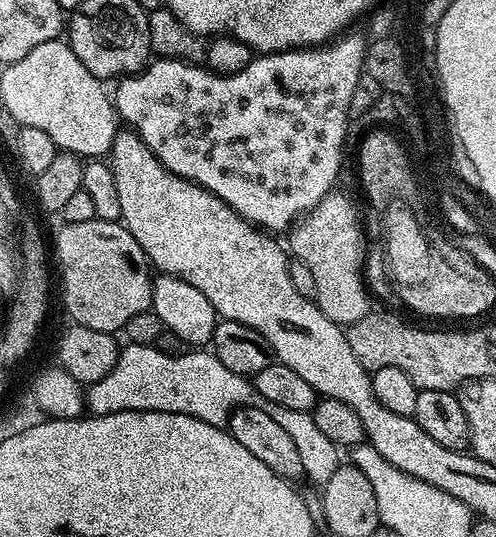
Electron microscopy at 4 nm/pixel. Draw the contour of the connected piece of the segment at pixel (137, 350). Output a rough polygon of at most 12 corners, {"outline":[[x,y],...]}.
{"outline":[[120,348],[85,389],[96,417],[134,409],[220,427],[252,382],[214,352]]}

